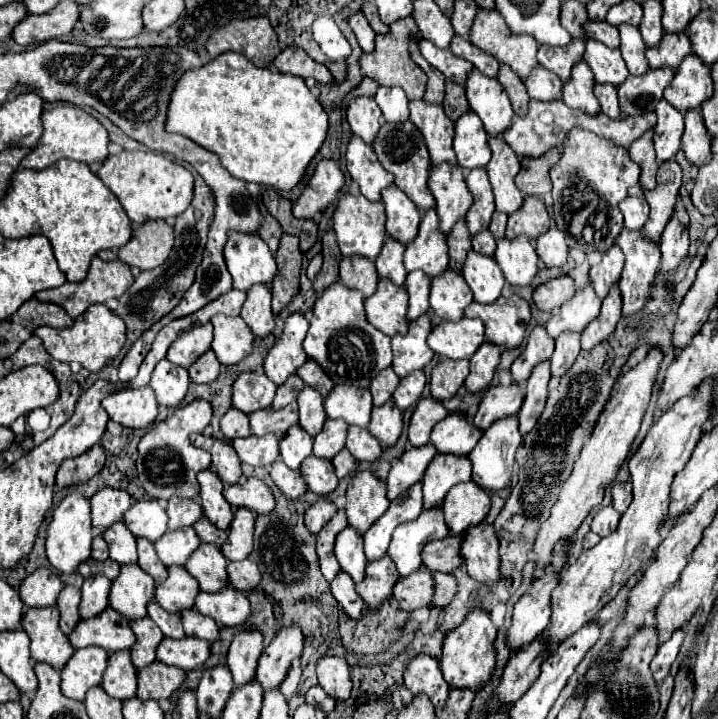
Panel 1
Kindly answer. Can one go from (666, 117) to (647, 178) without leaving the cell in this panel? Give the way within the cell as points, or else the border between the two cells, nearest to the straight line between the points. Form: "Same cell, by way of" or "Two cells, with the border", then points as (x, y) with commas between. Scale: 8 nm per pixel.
Two cells, with the border (653, 131), (653, 143), (656, 151), (656, 158), (660, 164)

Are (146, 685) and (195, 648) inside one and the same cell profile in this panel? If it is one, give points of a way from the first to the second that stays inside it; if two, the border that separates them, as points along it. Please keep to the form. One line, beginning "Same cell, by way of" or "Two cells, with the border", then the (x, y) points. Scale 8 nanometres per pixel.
Two cells, with the border (156, 660), (166, 663), (168, 666), (180, 667), (180, 670), (186, 672)

